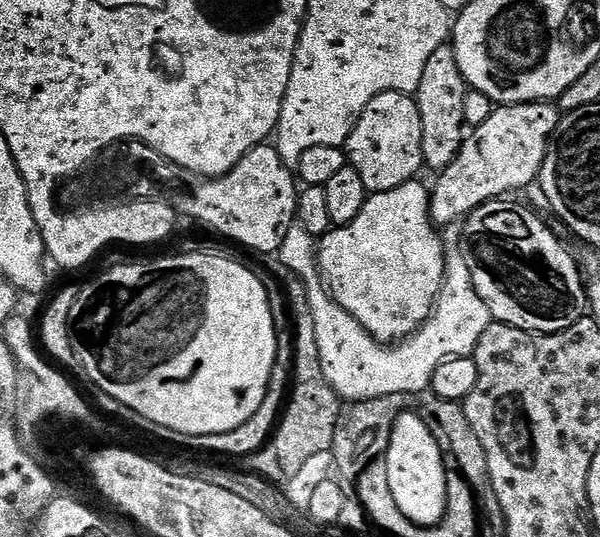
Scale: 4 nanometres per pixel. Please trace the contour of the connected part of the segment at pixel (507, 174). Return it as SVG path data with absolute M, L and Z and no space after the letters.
M551 101L496 106L489 118L464 138L463 147L456 153L455 160L438 172L436 179L439 180L429 191L432 223L440 228L450 223L458 224L482 203L510 196L510 191L523 191L530 183L532 186L539 178L547 146L560 118L558 106Z

